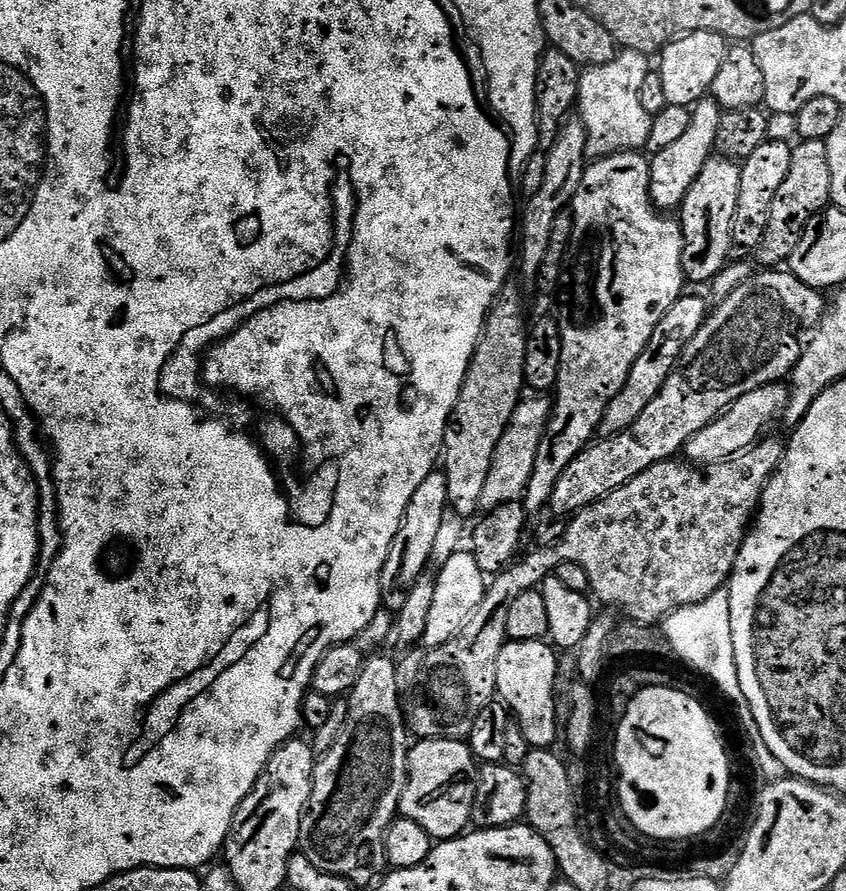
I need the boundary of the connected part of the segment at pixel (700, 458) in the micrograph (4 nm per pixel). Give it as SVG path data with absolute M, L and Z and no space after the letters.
M784 382L758 386L758 390L750 390L750 394L742 394L719 416L717 420L709 422L705 428L698 430L684 443L683 455L691 463L697 466L706 464L720 464L723 460L730 459L731 456L738 456L741 452L747 452L765 435L764 427L779 421L784 415L788 405L789 385Z

